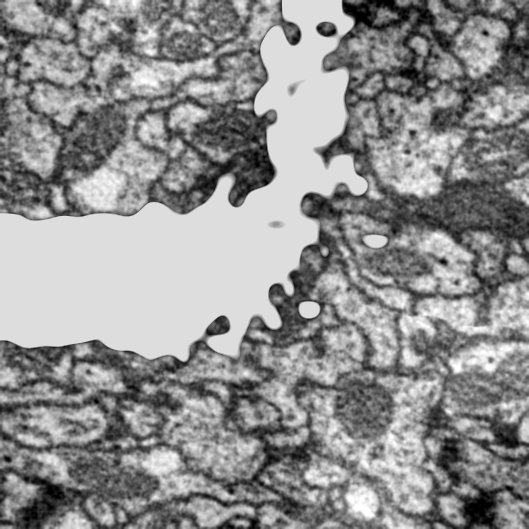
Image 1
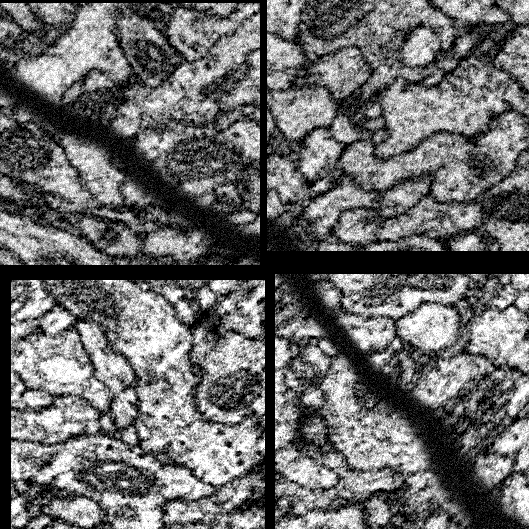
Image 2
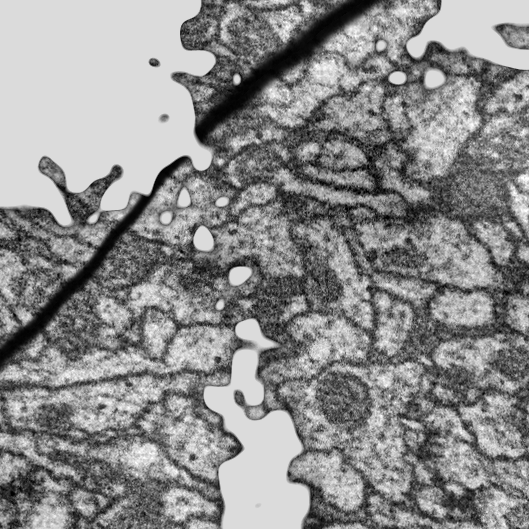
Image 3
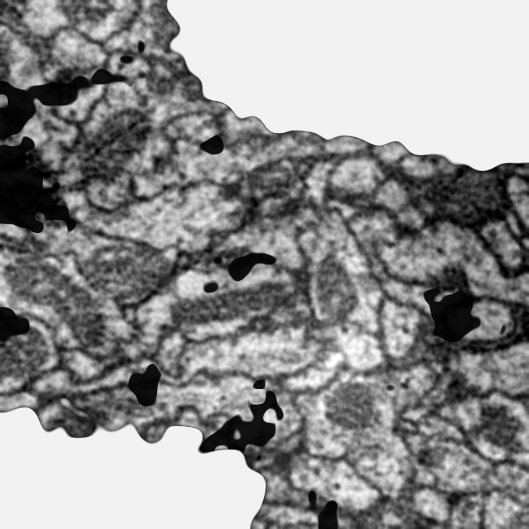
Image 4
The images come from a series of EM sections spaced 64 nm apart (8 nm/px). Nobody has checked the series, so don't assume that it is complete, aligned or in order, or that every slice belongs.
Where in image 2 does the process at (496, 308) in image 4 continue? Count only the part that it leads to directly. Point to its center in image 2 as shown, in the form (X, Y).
(434, 326)

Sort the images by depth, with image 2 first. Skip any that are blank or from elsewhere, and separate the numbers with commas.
2, 1, 3, 4

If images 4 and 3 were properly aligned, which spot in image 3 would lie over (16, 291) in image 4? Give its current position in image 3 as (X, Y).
(29, 305)

